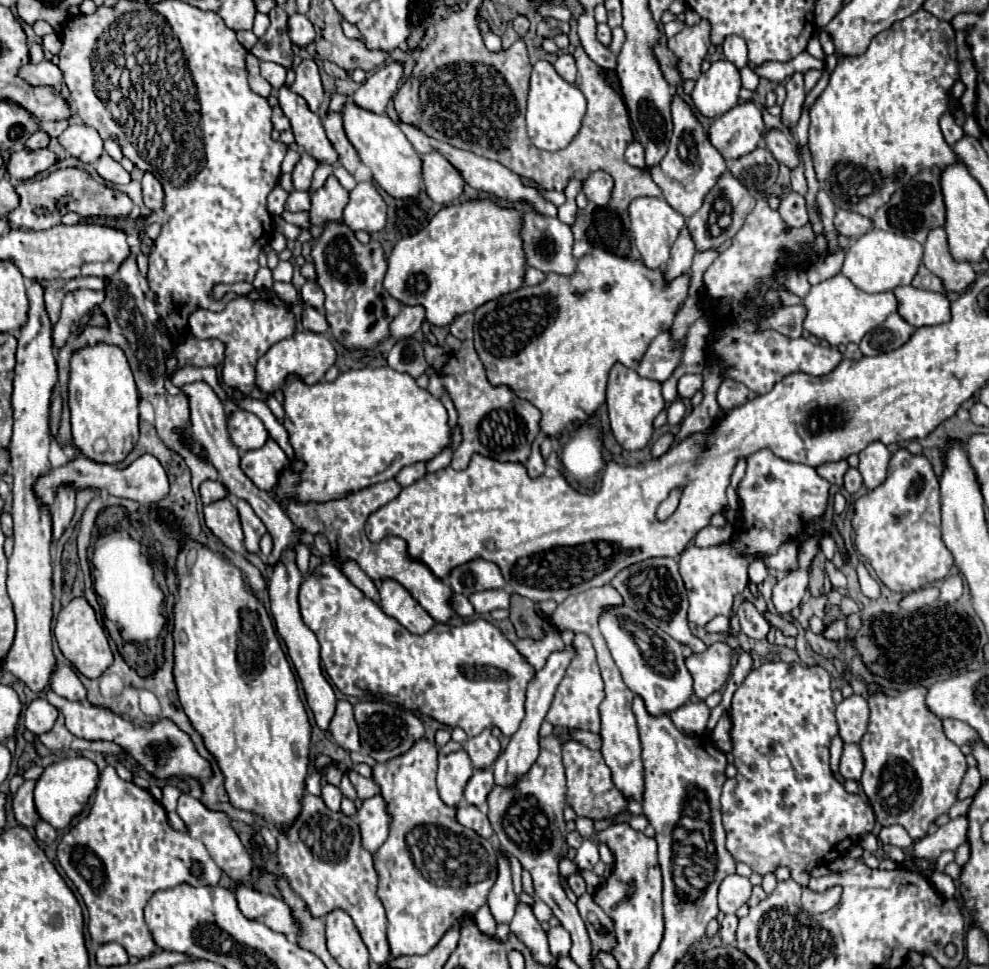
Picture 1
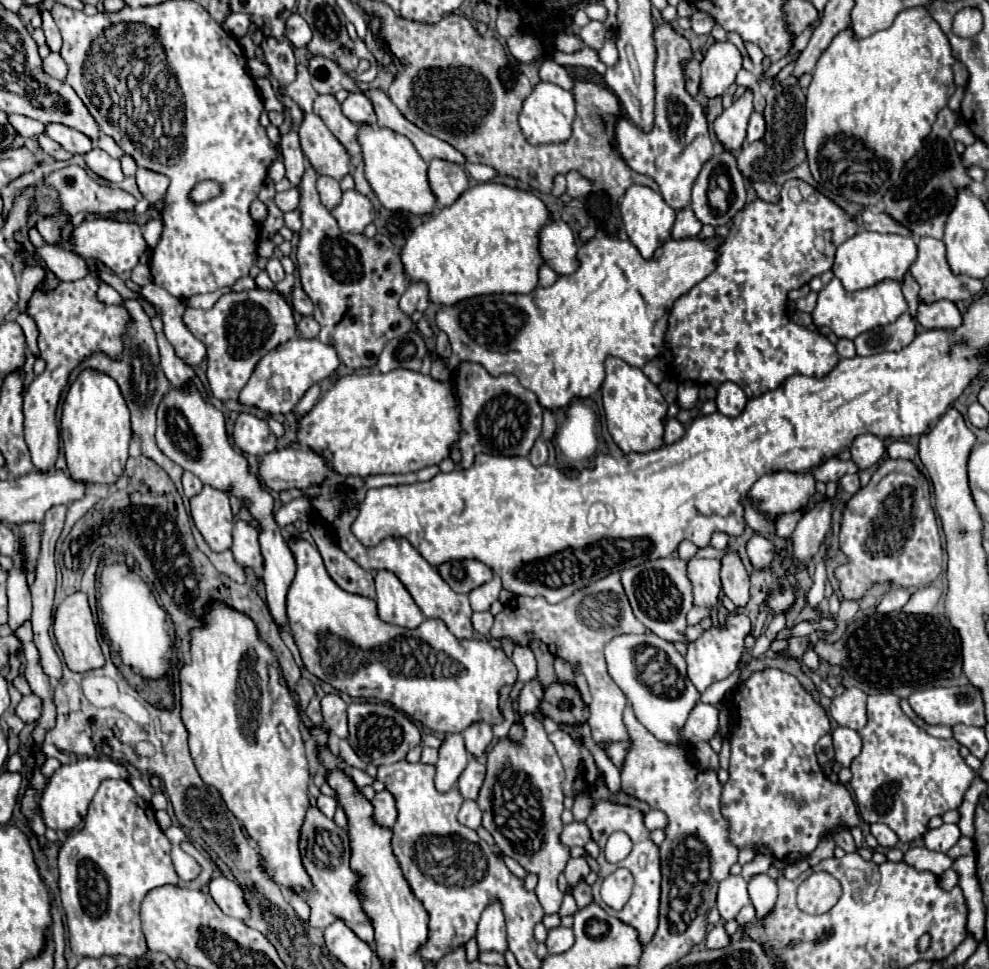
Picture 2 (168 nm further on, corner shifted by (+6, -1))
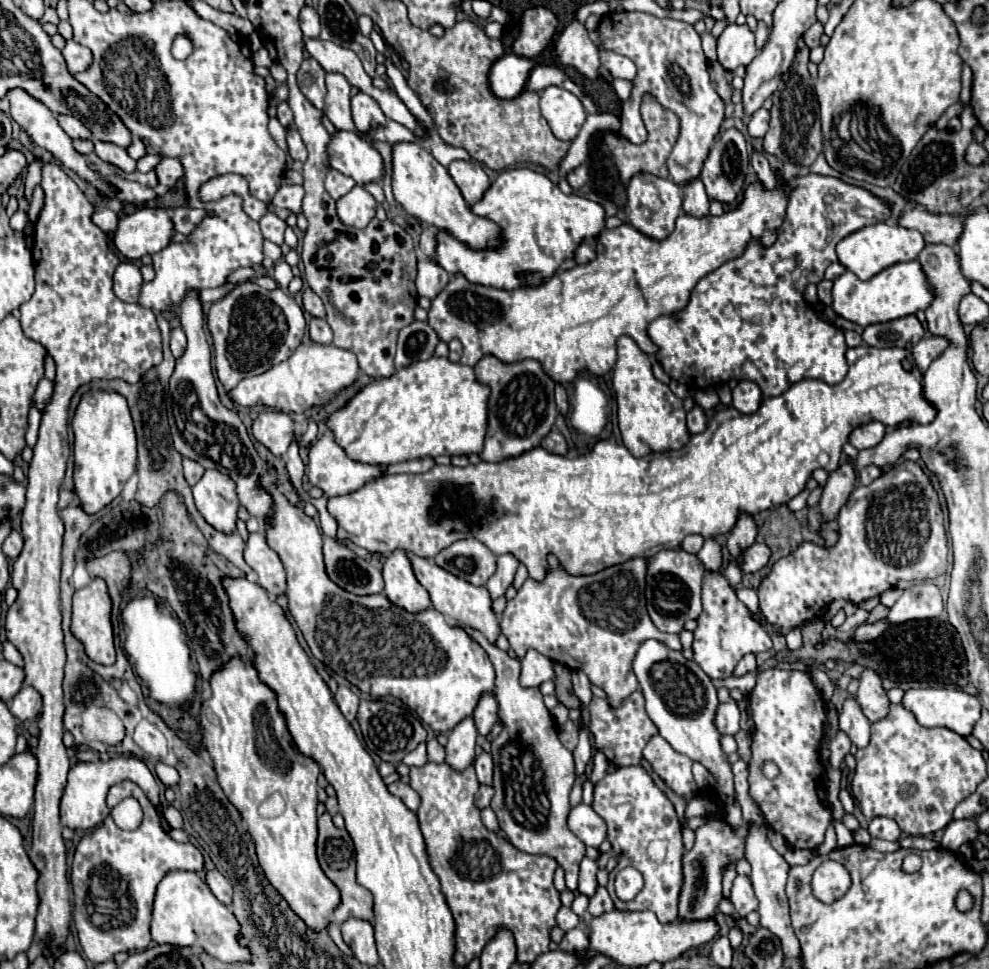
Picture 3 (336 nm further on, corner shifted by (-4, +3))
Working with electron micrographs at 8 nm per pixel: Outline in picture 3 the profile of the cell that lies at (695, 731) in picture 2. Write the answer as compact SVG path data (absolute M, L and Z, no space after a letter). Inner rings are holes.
M734 701L720 703L716 713L716 727L722 735L736 735L740 731L740 711Z

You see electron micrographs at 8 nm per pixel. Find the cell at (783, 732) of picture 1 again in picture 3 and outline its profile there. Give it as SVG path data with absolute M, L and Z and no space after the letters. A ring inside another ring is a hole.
M768 669L758 673L756 687L748 695L752 713L754 713L754 731L752 731L752 761L750 761L750 797L760 807L768 827L782 833L786 841L796 849L816 849L824 841L826 827L830 823L830 805L826 799L826 783L822 783L822 763L818 755L826 707L820 691L812 683L812 677L806 671L786 671L786 669ZM764 761L774 761L780 767L776 779L766 779L760 771Z

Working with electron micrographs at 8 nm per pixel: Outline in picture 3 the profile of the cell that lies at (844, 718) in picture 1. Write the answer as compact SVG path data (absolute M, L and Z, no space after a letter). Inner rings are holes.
M862 669L860 689L856 693L856 699L862 707L862 713L872 723L886 717L886 713L890 709L890 701L888 701L884 687L882 687L882 679L878 677L878 673L874 673L874 669Z

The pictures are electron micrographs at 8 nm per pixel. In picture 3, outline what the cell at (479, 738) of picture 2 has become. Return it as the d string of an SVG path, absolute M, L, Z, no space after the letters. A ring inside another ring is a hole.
M482 693L472 717L476 721L476 729L480 735L488 735L488 731L492 729L492 725L496 723L498 715L498 703L496 703L496 697L492 693Z

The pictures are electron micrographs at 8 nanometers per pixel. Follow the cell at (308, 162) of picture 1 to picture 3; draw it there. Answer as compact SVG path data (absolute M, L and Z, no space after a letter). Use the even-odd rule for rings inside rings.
M292 127L288 131L288 153L292 159L298 159L298 161L306 161L306 147L302 143L302 137L300 133Z

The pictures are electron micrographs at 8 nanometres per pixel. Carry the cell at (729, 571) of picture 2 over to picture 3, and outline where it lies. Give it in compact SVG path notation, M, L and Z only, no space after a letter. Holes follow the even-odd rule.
M740 513L736 525L730 531L730 537L726 541L730 555L734 555L738 563L742 563L740 553L744 551L744 547L750 547L756 541L756 535L758 535L758 527L756 527L754 517L750 513Z

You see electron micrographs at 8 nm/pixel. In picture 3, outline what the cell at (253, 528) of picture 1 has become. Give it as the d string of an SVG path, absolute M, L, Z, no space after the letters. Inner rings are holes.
M252 533L244 551L246 563L256 571L258 583L270 593L272 599L284 595L286 591L286 573L280 557L268 547L264 533Z

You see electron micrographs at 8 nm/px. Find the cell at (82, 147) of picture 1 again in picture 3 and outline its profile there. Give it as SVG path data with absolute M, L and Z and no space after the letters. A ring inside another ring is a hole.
M58 115L58 123L60 123L60 127L66 131L66 135L72 137L72 139L92 139L90 131L88 131L88 129L82 125L82 121L76 119L76 117Z

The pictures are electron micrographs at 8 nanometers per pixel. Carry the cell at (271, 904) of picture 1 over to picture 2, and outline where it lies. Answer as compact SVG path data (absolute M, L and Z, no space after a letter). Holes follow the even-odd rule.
M214 877L210 881L210 895L216 901L216 905L230 917L234 919L248 919L248 903L244 901L244 893L240 889L240 885L236 885L236 881L230 881L226 877Z

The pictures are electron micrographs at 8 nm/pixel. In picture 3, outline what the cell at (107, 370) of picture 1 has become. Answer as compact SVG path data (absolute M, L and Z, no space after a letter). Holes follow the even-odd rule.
M90 391L82 397L74 419L74 489L84 513L94 515L110 505L136 471L136 433L128 403L118 393Z

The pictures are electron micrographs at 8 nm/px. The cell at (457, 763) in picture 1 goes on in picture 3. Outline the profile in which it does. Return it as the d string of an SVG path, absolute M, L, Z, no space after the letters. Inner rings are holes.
M472 717L462 719L448 735L448 743L446 743L446 763L456 769L462 771L468 765L472 765L474 761L474 747L476 747L476 725Z

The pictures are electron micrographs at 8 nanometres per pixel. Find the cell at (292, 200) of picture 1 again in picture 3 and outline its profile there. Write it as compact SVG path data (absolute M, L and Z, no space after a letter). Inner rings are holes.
M282 185L278 189L278 193L272 199L272 205L276 205L278 209L288 209L294 213L300 213L300 205L302 205L302 197L304 197L304 187L302 185Z

